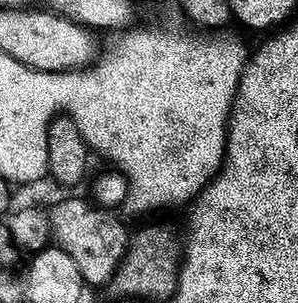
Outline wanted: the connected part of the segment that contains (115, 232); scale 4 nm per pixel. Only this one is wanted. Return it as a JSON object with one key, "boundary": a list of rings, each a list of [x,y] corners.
{"boundary":[[[68,198],[56,207],[51,207],[50,216],[53,220],[55,241],[77,262],[78,271],[89,287],[107,287],[118,264],[128,252],[128,226],[116,214],[119,213],[95,204],[87,206],[80,198]]]}

